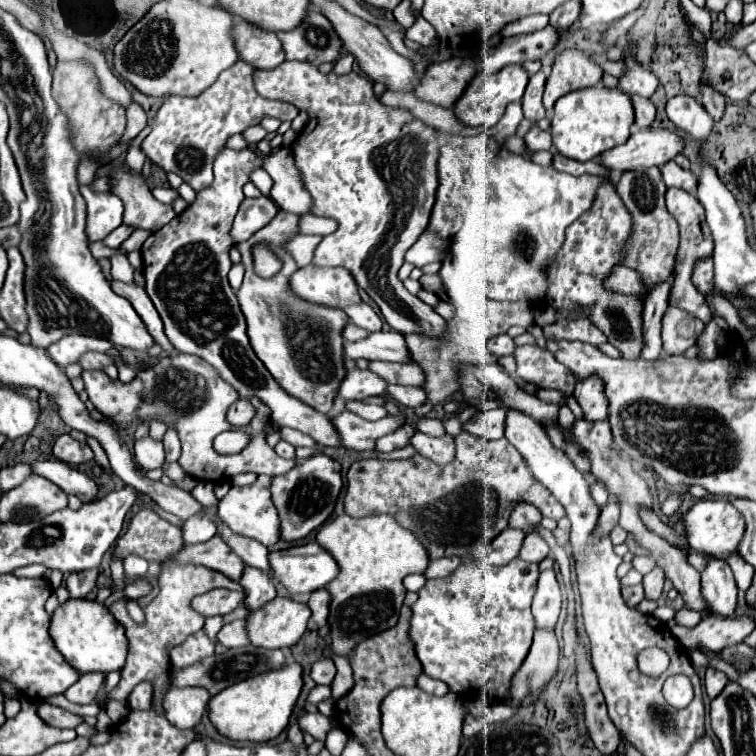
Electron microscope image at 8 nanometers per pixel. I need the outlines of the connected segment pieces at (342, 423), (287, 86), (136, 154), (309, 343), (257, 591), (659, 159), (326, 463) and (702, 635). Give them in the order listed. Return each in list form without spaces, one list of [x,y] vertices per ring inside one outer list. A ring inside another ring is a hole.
[[[343,410],[335,416],[331,416],[331,422],[337,430],[337,436],[339,436],[343,448],[363,452],[363,450],[373,450],[375,440],[379,436],[385,436],[385,434],[401,428],[405,422],[405,416],[403,414],[385,416],[377,422],[369,422],[369,420],[363,420],[361,416],[355,416],[353,412]]]
[[[283,62],[271,70],[255,70],[255,90],[265,98],[279,98],[295,104],[307,112],[307,124],[291,144],[295,166],[301,174],[301,182],[309,192],[313,206],[311,214],[331,218],[339,226],[333,234],[323,236],[313,254],[313,266],[319,268],[347,268],[361,290],[379,306],[385,322],[399,334],[425,334],[443,336],[447,330],[445,320],[417,296],[409,294],[397,278],[397,270],[403,264],[403,254],[421,232],[427,228],[429,214],[435,202],[437,190],[437,132],[413,118],[407,110],[381,104],[373,94],[373,82],[349,72],[337,76],[333,70],[323,74],[315,64],[307,62]]]
[[[129,148],[127,156],[125,156],[125,164],[127,164],[129,172],[131,172],[131,174],[141,174],[143,162],[145,162],[145,154],[143,154],[143,150],[135,150],[135,148]]]
[[[279,210],[277,216],[255,232],[249,240],[237,244],[243,266],[245,280],[237,290],[237,298],[247,320],[247,336],[257,358],[265,364],[273,380],[289,392],[289,396],[299,398],[303,404],[319,410],[321,414],[329,414],[335,398],[335,390],[345,376],[343,370],[343,338],[341,330],[347,324],[347,316],[343,310],[315,306],[303,300],[297,300],[289,292],[289,276],[297,270],[292,256],[283,248],[289,236],[297,234],[297,216],[285,210]],[[257,242],[267,242],[270,248],[282,261],[283,268],[273,278],[261,278],[253,266],[253,246]]]
[[[247,566],[239,584],[245,590],[245,608],[249,612],[257,612],[259,608],[263,608],[263,604],[275,598],[275,586],[271,578],[265,572],[259,572],[257,568]]]
[[[639,130],[629,136],[621,146],[615,146],[601,156],[597,162],[603,164],[609,172],[627,172],[639,168],[663,166],[675,158],[683,148],[683,140],[669,130]]]
[[[315,454],[303,464],[297,464],[289,474],[275,476],[271,480],[271,500],[279,512],[281,540],[293,542],[319,528],[333,512],[341,486],[341,466],[325,454]]]
[[[707,616],[703,618],[695,628],[675,626],[671,628],[675,640],[683,644],[687,650],[709,650],[713,654],[719,654],[723,648],[729,648],[731,644],[741,644],[743,638],[755,628],[755,622],[747,616],[743,618],[719,618],[719,616]]]

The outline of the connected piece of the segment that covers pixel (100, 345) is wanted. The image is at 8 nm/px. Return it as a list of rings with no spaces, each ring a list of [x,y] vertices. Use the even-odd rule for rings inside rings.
[[[73,334],[73,336],[63,336],[61,340],[53,342],[47,348],[47,354],[51,356],[51,360],[55,360],[55,364],[59,364],[59,368],[65,368],[67,364],[77,362],[79,356],[89,352],[89,350],[93,350],[93,352],[107,352],[109,348],[113,348],[113,344],[107,342],[105,338]]]

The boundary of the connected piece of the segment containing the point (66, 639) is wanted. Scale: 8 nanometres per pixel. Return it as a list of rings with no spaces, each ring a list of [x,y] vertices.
[[[67,600],[61,604],[51,616],[49,634],[61,656],[81,674],[87,672],[103,672],[109,674],[113,670],[121,670],[127,658],[127,636],[123,626],[111,616],[111,612],[99,604],[97,600]]]

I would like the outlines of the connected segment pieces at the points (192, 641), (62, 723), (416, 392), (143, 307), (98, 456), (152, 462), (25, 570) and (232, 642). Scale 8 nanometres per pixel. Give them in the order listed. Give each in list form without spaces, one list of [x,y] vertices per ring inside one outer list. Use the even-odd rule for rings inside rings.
[[[203,630],[191,634],[183,644],[171,650],[171,670],[179,670],[189,664],[197,664],[199,660],[213,654],[213,642],[205,636]]]
[[[41,702],[39,708],[37,708],[37,714],[39,718],[47,724],[47,726],[53,726],[53,728],[75,728],[83,722],[81,716],[77,714],[71,714],[63,708],[57,708],[57,706],[51,706],[47,702]]]
[[[387,384],[385,388],[385,396],[393,398],[397,404],[407,406],[407,408],[415,408],[427,402],[427,396],[423,392],[423,388],[415,388],[415,386],[401,386],[401,384]]]
[[[113,280],[113,282],[111,282],[111,288],[113,288],[119,296],[123,296],[123,298],[127,298],[127,300],[131,302],[131,306],[135,308],[135,312],[137,312],[137,314],[141,316],[141,320],[145,322],[145,326],[147,326],[149,334],[153,336],[153,340],[155,340],[161,348],[167,348],[167,336],[165,336],[165,332],[163,332],[163,322],[161,322],[155,306],[153,306],[153,302],[149,300],[145,288],[137,286],[137,284],[125,284],[125,282],[119,282],[119,280]]]
[[[87,436],[86,443],[89,444],[91,449],[93,450],[94,458],[97,464],[101,466],[102,468],[104,468],[108,473],[112,473],[107,455],[105,451],[103,450],[103,448],[101,447],[101,445],[99,444],[99,442],[97,442],[95,438]]]
[[[145,436],[141,440],[135,440],[133,456],[135,456],[135,462],[139,464],[139,468],[143,468],[143,470],[161,468],[161,464],[165,462],[163,442],[153,440],[151,436]]]
[[[31,564],[31,566],[17,568],[13,574],[15,576],[25,576],[25,578],[41,578],[45,572],[47,572],[47,568],[43,568],[43,564]]]
[[[233,620],[229,624],[225,624],[221,628],[221,632],[217,634],[217,640],[227,646],[227,648],[241,648],[251,644],[249,636],[247,636],[247,622],[245,620]]]

